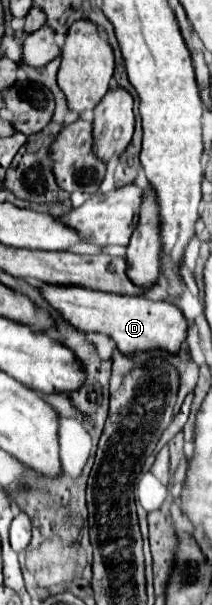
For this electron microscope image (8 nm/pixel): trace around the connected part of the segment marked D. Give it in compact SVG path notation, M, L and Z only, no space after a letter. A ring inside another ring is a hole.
M38 285L42 299L72 327L82 333L102 333L114 339L116 347L124 355L134 355L140 351L166 351L168 355L178 355L184 349L184 341L190 331L190 323L182 309L168 301L152 301L144 295L124 297L116 293L92 291L86 287L72 285Z

